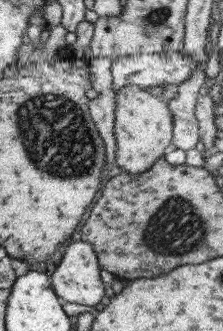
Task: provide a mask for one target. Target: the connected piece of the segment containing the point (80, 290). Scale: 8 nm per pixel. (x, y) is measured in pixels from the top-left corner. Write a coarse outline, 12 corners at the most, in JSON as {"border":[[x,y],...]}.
{"border":[[90,243],[67,245],[49,276],[66,303],[104,300],[97,257]]}

